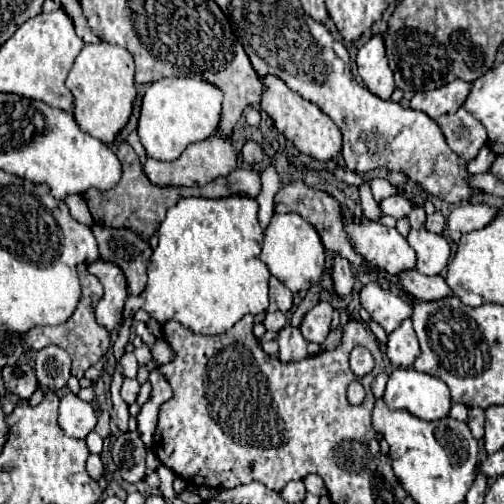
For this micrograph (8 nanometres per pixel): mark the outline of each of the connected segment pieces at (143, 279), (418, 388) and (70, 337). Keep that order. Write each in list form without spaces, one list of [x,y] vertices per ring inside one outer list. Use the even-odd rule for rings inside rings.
[[[103,225],[91,227],[101,261],[117,265],[125,277],[131,295],[139,295],[147,285],[147,263],[151,257],[151,247],[131,229],[109,229]]]
[[[395,369],[383,395],[391,409],[407,409],[419,419],[445,419],[453,407],[449,387],[433,375],[415,369]]]
[[[79,265],[77,271],[79,271],[83,295],[81,295],[81,299],[79,299],[79,305],[77,305],[75,313],[69,317],[69,321],[63,323],[63,325],[57,325],[57,327],[33,327],[31,331],[27,331],[27,333],[23,335],[23,339],[25,339],[25,343],[27,343],[31,349],[35,349],[35,351],[39,351],[39,349],[43,349],[43,347],[47,347],[47,345],[57,345],[57,347],[65,349],[65,351],[71,355],[71,359],[73,359],[73,371],[71,371],[71,373],[73,373],[77,379],[81,379],[83,373],[85,373],[93,363],[97,363],[97,361],[105,355],[105,351],[107,351],[107,347],[109,347],[109,343],[111,343],[111,337],[107,335],[107,331],[103,331],[103,327],[97,325],[95,313],[93,313],[97,301],[99,301],[101,295],[103,295],[103,287],[101,287],[99,279],[95,279],[95,275],[91,275],[85,265]]]

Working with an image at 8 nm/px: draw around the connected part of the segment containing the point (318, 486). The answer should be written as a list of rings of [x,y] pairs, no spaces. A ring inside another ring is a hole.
[[[307,475],[303,481],[305,481],[305,487],[311,495],[317,495],[317,497],[325,495],[325,485],[323,485],[323,479],[319,475]]]

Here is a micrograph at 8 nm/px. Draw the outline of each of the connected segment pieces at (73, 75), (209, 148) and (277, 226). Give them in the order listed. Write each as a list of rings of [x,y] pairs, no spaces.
[[[107,41],[101,43],[85,43],[81,53],[77,55],[69,77],[67,89],[73,93],[73,115],[77,125],[103,143],[111,143],[115,135],[125,127],[131,107],[135,101],[135,85],[133,85],[133,57],[127,49],[119,45],[111,45]]]
[[[209,137],[205,141],[189,145],[177,161],[163,163],[157,159],[147,159],[143,165],[143,171],[145,171],[147,179],[159,187],[193,187],[193,185],[203,187],[203,185],[211,183],[215,177],[227,175],[235,167],[235,161],[237,161],[237,153],[231,143],[227,143],[219,137]]]
[[[275,213],[269,227],[265,229],[261,259],[269,267],[271,275],[275,275],[287,289],[297,293],[321,281],[325,269],[325,247],[317,231],[305,219],[295,213]]]

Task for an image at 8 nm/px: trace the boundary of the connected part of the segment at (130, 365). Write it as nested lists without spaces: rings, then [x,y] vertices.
[[[127,351],[127,353],[121,357],[121,361],[119,361],[119,369],[121,369],[123,376],[128,375],[128,371],[130,373],[130,371],[137,371],[137,369],[139,369],[133,351]]]

